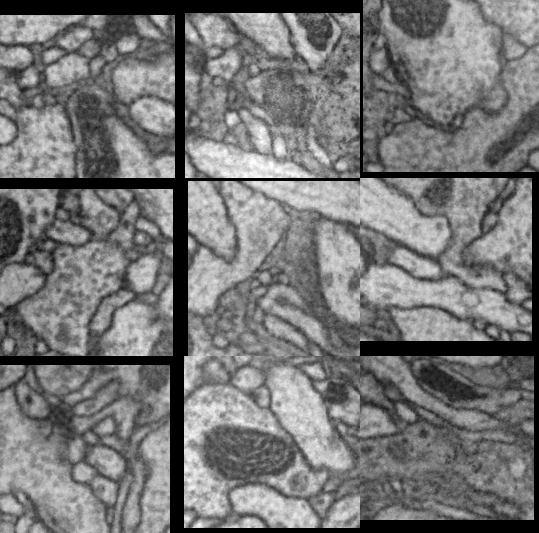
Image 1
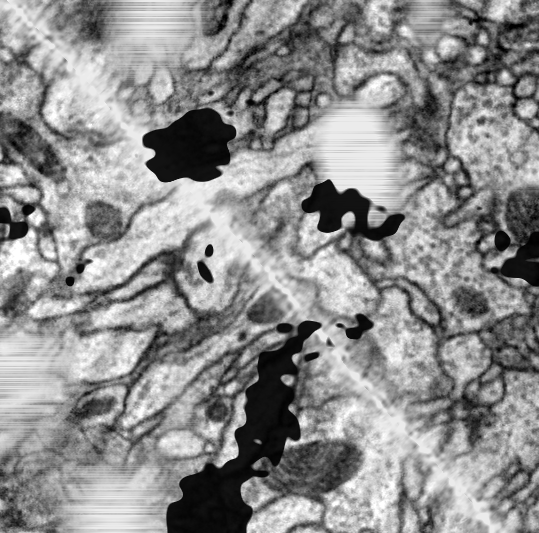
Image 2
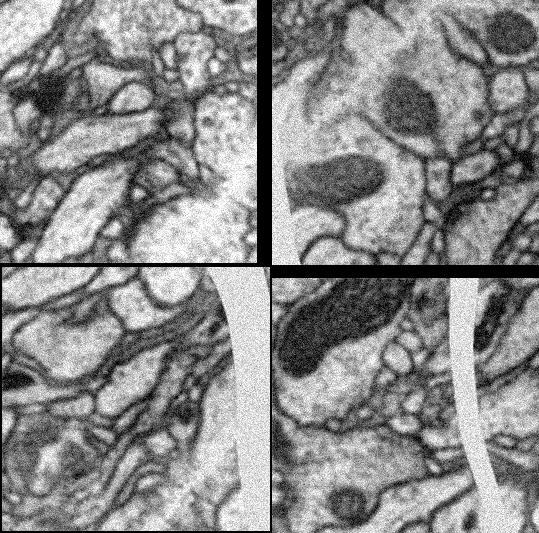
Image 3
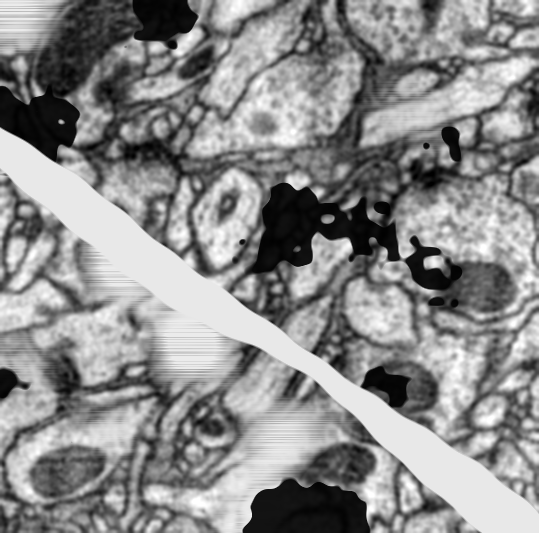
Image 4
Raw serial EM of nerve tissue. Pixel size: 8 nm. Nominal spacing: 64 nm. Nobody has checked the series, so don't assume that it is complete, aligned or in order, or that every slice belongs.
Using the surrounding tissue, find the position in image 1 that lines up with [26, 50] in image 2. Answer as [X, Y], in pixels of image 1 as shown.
[525, 38]

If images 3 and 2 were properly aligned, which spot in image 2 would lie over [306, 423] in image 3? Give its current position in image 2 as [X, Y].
[72, 144]

